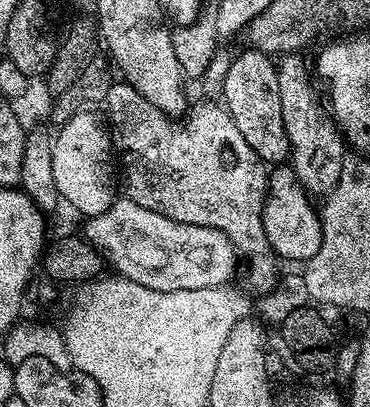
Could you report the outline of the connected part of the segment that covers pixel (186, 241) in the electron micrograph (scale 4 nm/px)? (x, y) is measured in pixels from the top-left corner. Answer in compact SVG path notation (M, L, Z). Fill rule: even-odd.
M117 198L106 209L106 213L98 213L87 220L82 230L83 238L87 239L105 260L113 267L117 276L138 281L138 285L146 285L146 289L158 289L162 293L174 293L174 289L210 289L223 287L236 275L236 246L222 233L206 225L190 225L179 223L170 217L162 217L162 213L154 213L154 209L142 209L132 199Z

